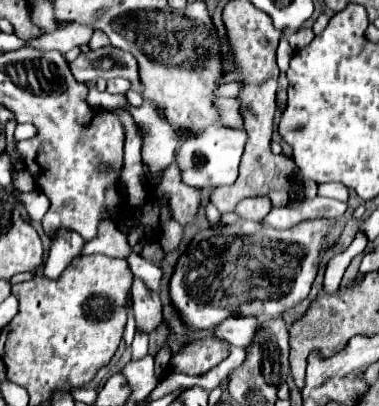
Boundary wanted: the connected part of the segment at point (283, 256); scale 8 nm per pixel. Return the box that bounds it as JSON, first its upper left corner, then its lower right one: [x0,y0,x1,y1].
[169,196,345,330]

